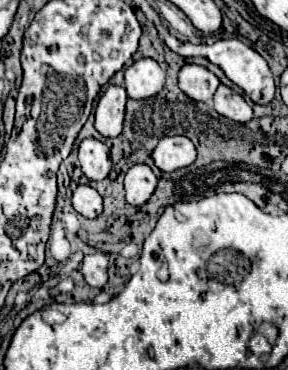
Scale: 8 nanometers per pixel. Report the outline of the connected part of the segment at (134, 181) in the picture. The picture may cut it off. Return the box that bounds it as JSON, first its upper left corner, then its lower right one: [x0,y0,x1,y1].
[124,164,156,206]

